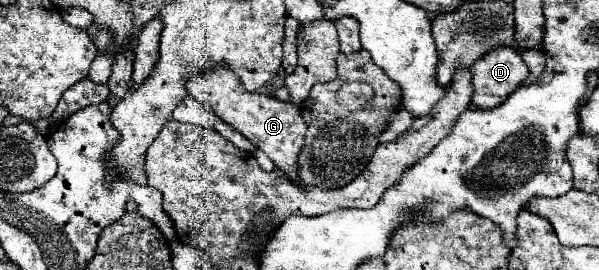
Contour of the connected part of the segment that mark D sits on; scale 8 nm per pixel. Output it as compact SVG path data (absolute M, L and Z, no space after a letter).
M512 48L488 52L470 72L474 84L472 104L478 108L496 108L528 78L526 62Z

